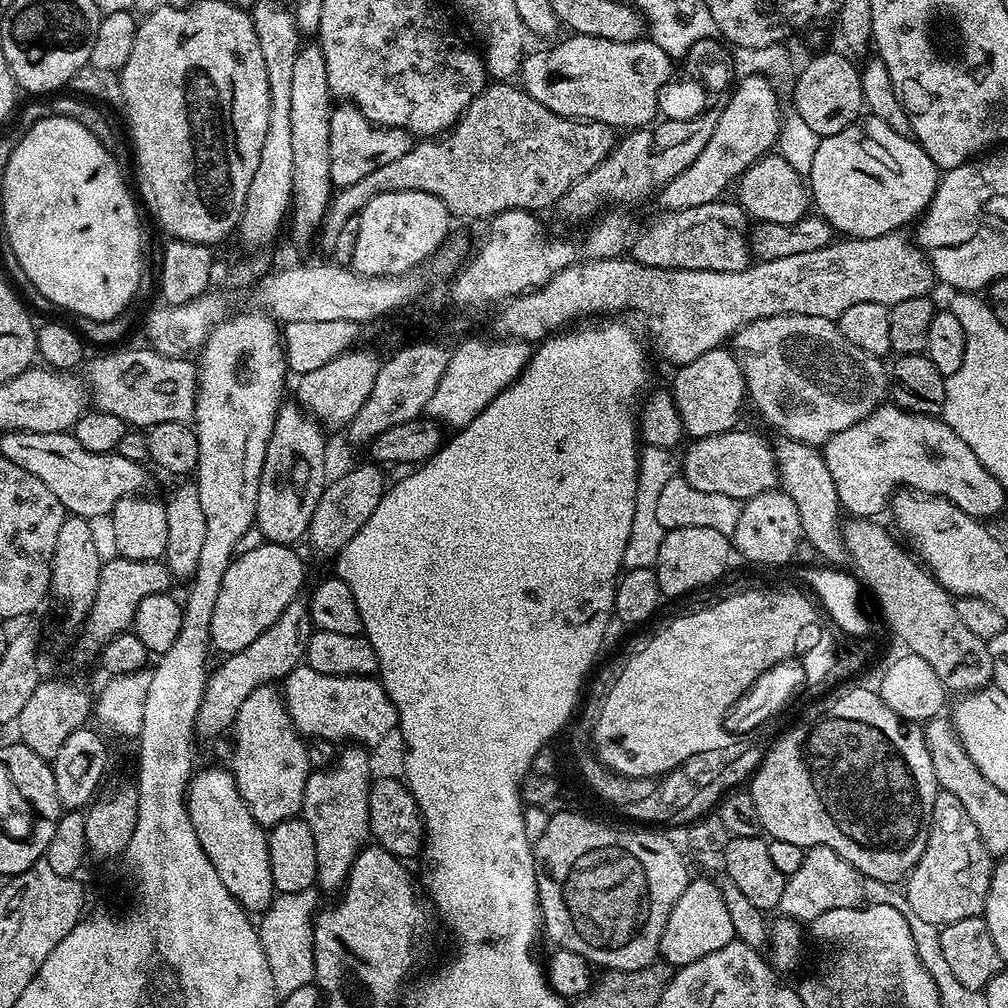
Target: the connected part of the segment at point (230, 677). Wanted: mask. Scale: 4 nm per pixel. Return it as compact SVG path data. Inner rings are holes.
M297 598L290 601L274 624L255 638L250 646L246 646L241 652L225 655L217 668L215 665L204 685L202 706L198 706L196 715L197 735L204 737L204 740L225 735L235 725L242 702L246 702L246 698L250 698L254 690L283 681L284 677L300 667L313 631L314 625L308 605L303 599Z

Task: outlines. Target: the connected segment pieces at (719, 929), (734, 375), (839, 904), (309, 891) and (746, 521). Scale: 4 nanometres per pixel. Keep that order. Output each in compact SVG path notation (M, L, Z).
M692 878L689 879L686 890L682 890L682 898L674 902L670 918L666 918L666 930L662 930L658 956L665 964L683 966L698 962L698 958L706 958L706 954L714 954L714 950L722 950L722 946L734 939L734 922L730 922L730 910L726 910L719 883L715 879Z
M721 346L694 358L694 362L679 365L675 369L670 391L678 414L684 423L684 431L689 437L699 438L710 434L733 431L740 420L740 411L748 396L748 383L740 361L727 347Z
M826 846L809 848L802 858L802 866L785 879L779 915L797 922L811 922L818 918L818 914L826 914L826 910L857 907L864 900L864 882L865 877L860 871L850 866L846 858L834 854L834 850Z
M315 887L277 893L271 906L261 915L262 920L259 919L257 932L270 965L277 997L283 998L315 981L313 926L318 898L320 894Z
M782 490L763 492L754 498L743 501L738 526L734 533L734 548L740 552L752 564L792 564L796 548L800 545L802 537L800 535L800 523L798 522L798 506Z

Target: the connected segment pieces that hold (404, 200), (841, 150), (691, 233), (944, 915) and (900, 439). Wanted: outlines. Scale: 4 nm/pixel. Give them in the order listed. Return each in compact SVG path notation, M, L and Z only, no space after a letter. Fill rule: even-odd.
M395 192L394 194L378 194L361 210L355 221L356 241L352 244L352 271L362 276L401 276L403 272L410 272L421 267L424 259L435 257L444 238L448 234L448 220L450 213L446 206L434 194L425 192Z
M868 114L846 130L821 139L806 183L815 211L833 230L848 238L869 240L899 232L903 224L911 225L924 215L936 192L938 169L912 136L898 134Z
M721 198L706 206L690 206L690 210L661 211L661 216L654 217L637 236L635 233L631 255L645 268L711 272L746 270L754 260L750 243L750 217L739 203L729 200Z
M937 791L932 821L928 824L926 850L922 850L922 858L918 858L906 877L910 910L914 910L918 918L937 926L981 915L986 906L993 867L993 857L982 842L982 834L978 834L978 826L974 826L970 814L966 814L966 806L962 806L954 794Z
M885 402L876 411L871 412L862 422L834 434L828 443L823 445L826 470L830 470L830 478L834 478L834 490L838 490L841 509L852 518L876 518L879 512L889 507L897 490L915 490L925 496L941 496L958 506L966 514L984 522L987 516L996 516L1004 508L1006 490L978 462L978 457L943 419L934 416L922 416L919 412L907 412L899 408L895 402Z

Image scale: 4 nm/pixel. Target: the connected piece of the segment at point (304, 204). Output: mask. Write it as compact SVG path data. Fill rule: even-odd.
M319 43L303 45L294 58L294 78L290 89L290 135L294 149L294 182L292 183L292 205L290 224L292 236L300 244L317 239L320 223L328 202L334 192L330 178L330 114L334 97L326 82L326 58L322 58Z

